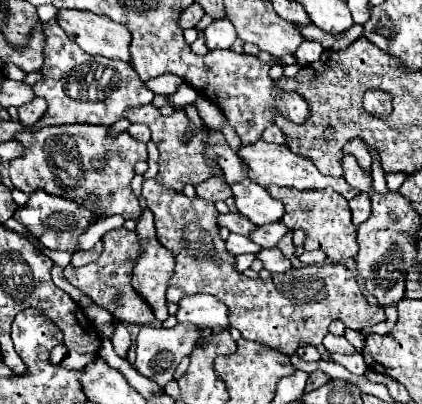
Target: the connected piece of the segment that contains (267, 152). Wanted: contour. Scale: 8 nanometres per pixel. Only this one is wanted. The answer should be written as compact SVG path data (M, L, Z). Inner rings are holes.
M256 140L254 144L242 144L236 154L238 154L240 162L248 168L248 178L258 182L260 186L278 184L278 186L294 186L298 190L308 190L308 188L320 188L322 190L324 186L332 186L346 200L352 200L354 196L360 194L360 190L348 186L348 182L344 178L322 176L316 170L316 166L312 166L312 162L308 162L308 158L300 158L300 156L292 154L292 150L288 150L286 144L268 144L264 140Z

